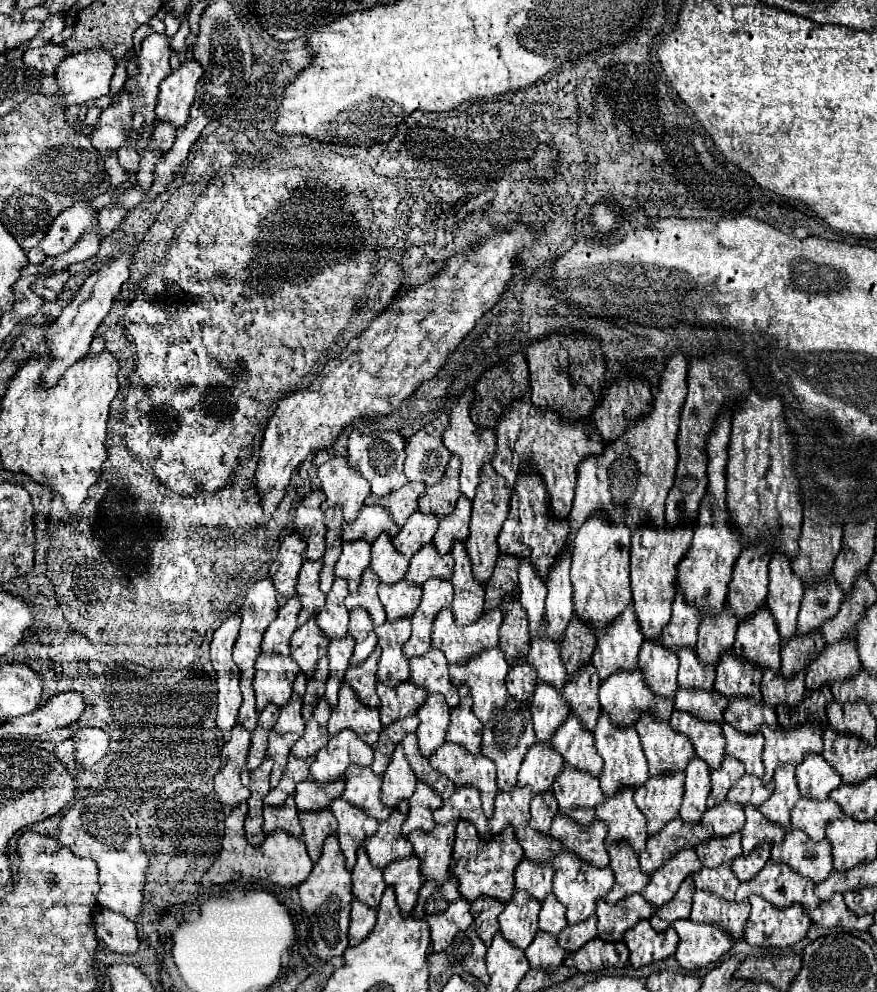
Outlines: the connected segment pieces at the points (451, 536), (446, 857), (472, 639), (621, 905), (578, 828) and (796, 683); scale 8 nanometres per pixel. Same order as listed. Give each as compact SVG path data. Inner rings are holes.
M465 495L459 497L457 507L451 515L443 515L439 519L439 529L433 537L433 545L439 553L449 553L455 541L465 541L469 535L469 517L471 517L471 499Z
M449 821L445 825L435 825L429 833L413 831L413 835L409 835L415 855L421 857L423 861L421 873L425 879L433 881L445 879L453 853L455 823L457 821Z
M443 609L433 623L433 647L441 649L449 663L461 663L485 647L497 647L501 609L491 609L475 623L459 625L451 609Z
M641 893L629 895L615 905L609 905L605 899L597 901L597 919L599 919L599 937L605 941L623 939L623 931L633 927L639 919L649 919L657 907L643 899Z
M557 813L549 833L581 859L587 859L597 867L609 865L609 855L605 849L607 825L601 819L595 819L589 825L581 825L565 813Z
M763 669L761 693L763 699L769 699L769 703L773 703L775 707L781 703L797 703L797 699L801 699L801 695L805 693L805 671L785 677L783 673Z

